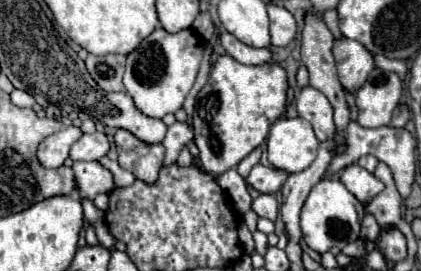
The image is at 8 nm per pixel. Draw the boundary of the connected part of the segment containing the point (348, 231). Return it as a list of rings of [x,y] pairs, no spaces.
[[[322,179],[312,187],[302,207],[300,213],[302,239],[316,253],[338,251],[346,243],[354,243],[360,237],[360,221],[362,221],[360,217],[362,217],[362,203],[344,187],[344,183],[340,179]]]

